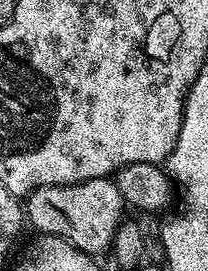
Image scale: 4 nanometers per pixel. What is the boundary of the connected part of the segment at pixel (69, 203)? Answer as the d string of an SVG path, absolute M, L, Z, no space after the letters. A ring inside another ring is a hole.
M102 176L86 180L80 184L59 184L57 187L39 187L30 193L25 200L25 218L28 225L37 230L40 235L61 237L62 240L70 240L74 248L79 248L88 254L100 254L110 249L115 231L125 218L125 201L117 190L114 179Z

